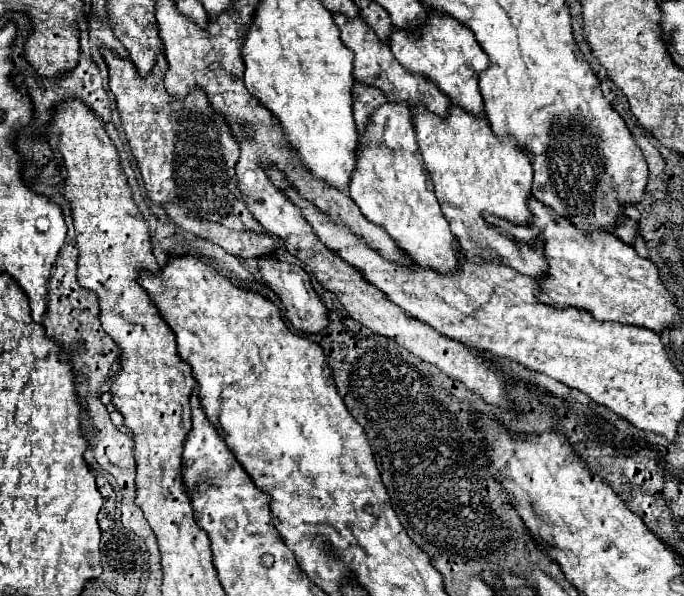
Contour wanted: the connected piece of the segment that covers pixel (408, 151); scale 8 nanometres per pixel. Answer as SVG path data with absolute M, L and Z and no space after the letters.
M386 103L376 109L366 133L360 135L360 147L348 195L360 207L362 215L374 225L380 225L418 267L454 275L460 265L454 235L440 211L432 179L418 151L410 109L404 103Z

